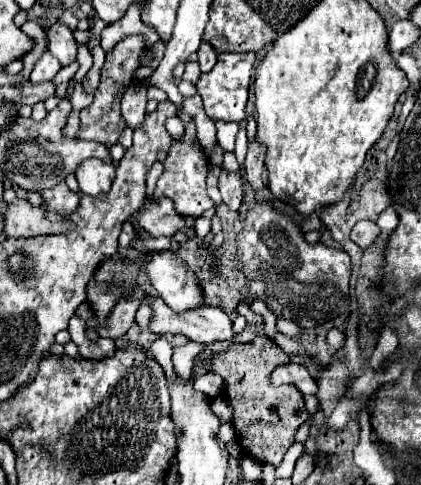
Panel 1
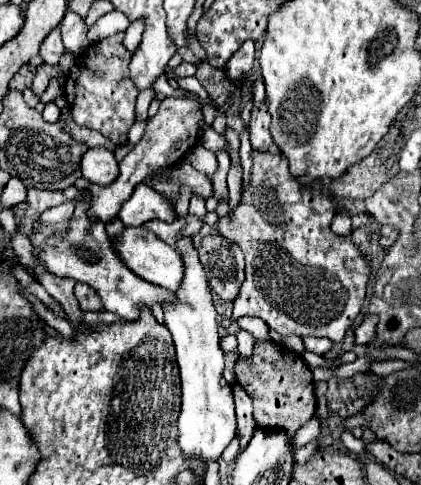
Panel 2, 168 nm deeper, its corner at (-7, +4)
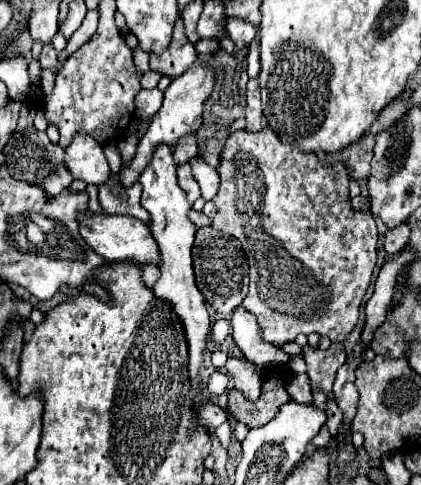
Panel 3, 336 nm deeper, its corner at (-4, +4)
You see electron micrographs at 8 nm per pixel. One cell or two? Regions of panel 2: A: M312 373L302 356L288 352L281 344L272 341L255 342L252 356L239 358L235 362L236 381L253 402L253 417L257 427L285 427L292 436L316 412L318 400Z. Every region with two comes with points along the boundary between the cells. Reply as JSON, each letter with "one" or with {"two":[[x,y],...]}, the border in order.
{"A":"one"}

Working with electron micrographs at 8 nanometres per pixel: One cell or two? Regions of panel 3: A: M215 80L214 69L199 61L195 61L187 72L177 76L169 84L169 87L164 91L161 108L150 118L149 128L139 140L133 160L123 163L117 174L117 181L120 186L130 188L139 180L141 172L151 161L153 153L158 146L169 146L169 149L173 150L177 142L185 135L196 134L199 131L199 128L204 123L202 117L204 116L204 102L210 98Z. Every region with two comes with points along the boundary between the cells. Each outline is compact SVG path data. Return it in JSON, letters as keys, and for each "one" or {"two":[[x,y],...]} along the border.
{"A":"one"}

